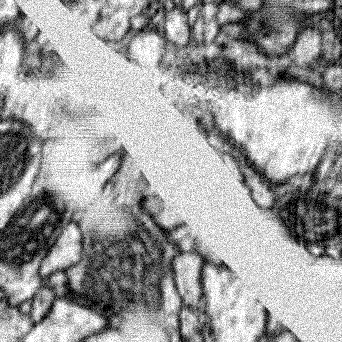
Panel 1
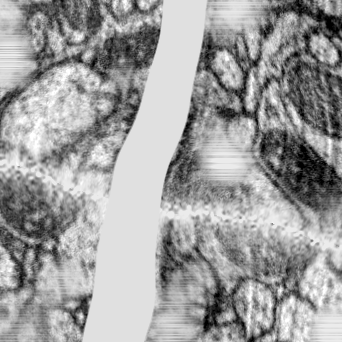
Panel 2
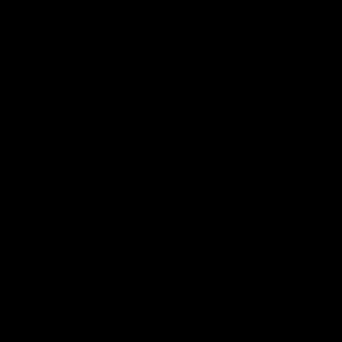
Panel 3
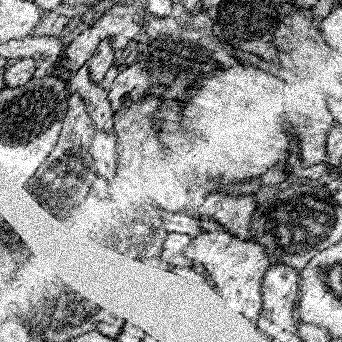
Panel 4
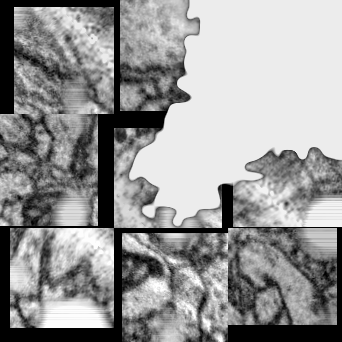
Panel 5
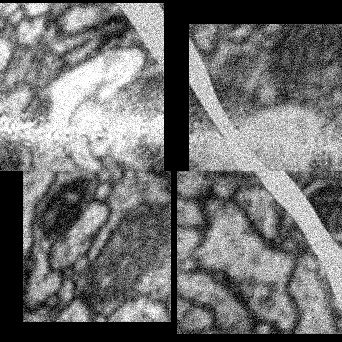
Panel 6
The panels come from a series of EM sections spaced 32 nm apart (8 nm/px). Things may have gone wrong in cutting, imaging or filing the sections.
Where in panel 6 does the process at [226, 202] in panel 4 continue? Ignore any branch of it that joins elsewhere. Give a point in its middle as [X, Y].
[260, 202]

